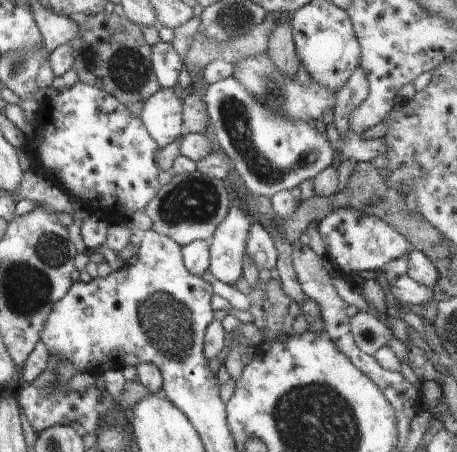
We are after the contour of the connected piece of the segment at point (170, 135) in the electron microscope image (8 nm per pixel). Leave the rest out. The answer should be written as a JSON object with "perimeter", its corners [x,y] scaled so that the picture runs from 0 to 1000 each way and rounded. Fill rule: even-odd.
{"perimeter":[[[354,195],[326,215],[306,261],[350,327],[379,319],[407,294],[400,219],[381,204],[381,195]]]}

